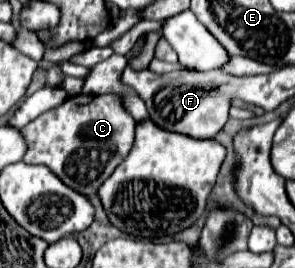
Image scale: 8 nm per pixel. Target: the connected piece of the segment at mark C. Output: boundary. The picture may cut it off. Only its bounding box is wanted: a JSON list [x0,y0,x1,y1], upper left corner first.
[21,94,135,198]

